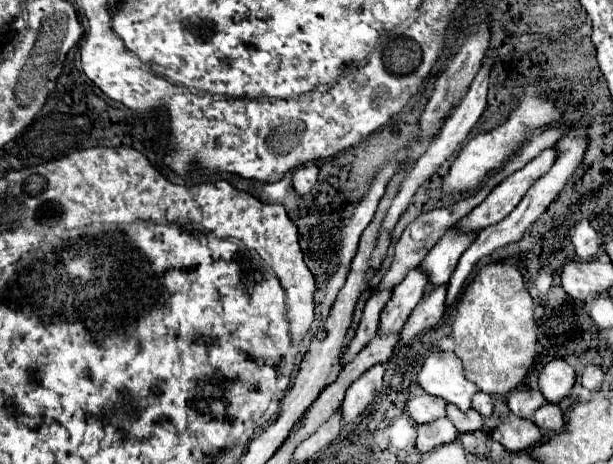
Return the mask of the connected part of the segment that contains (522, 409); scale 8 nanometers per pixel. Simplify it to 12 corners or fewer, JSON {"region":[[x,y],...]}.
{"region":[[527,386],[507,394],[507,406],[519,418],[531,420],[545,404],[539,390]]}

